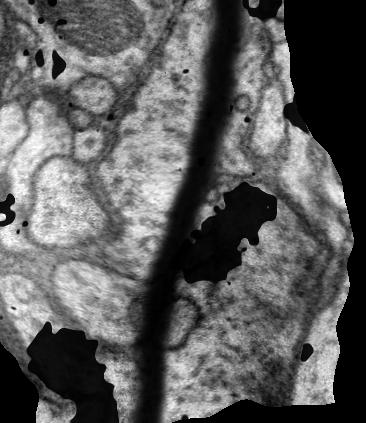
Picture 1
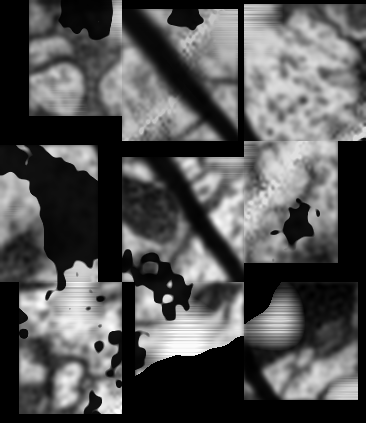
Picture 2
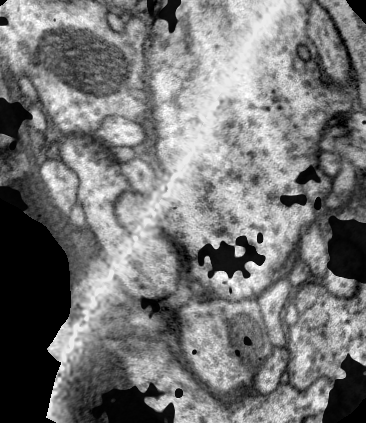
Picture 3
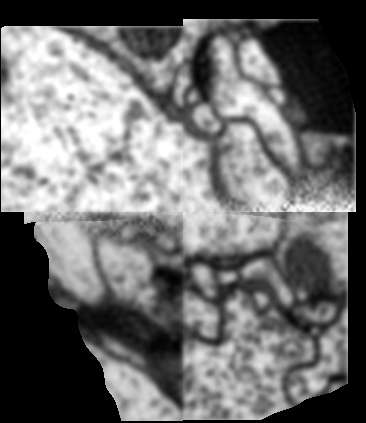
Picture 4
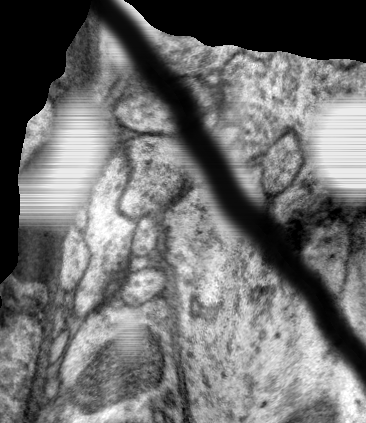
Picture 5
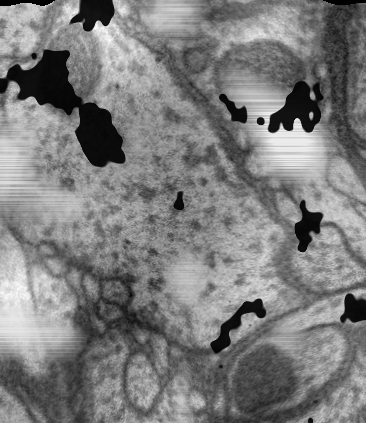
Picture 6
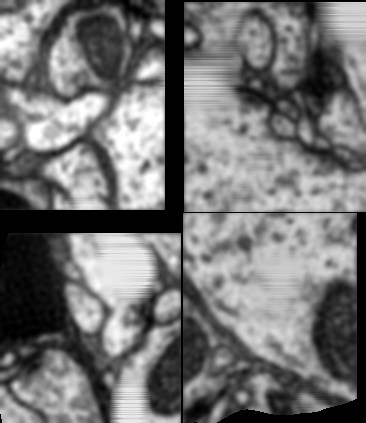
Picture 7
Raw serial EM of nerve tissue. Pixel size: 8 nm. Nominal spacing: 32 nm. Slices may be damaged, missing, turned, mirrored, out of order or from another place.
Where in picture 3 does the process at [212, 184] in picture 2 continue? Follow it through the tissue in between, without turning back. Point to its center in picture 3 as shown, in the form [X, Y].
[138, 172]

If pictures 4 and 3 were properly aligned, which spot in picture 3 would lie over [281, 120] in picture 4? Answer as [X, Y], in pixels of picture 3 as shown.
[95, 231]

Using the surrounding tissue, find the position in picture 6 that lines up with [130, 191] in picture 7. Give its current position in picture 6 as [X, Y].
[263, 244]

